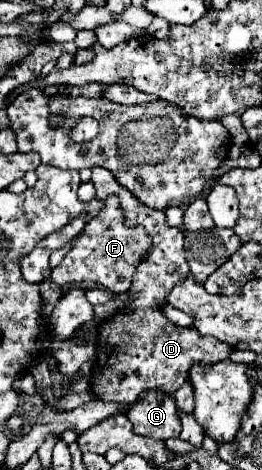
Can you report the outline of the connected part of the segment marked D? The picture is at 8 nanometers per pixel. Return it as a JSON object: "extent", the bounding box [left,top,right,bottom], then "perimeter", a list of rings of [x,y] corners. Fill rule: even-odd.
{"extent":[91,167,231,403],"perimeter":[[[103,167],[91,169],[91,183],[97,189],[97,199],[105,201],[109,195],[117,195],[127,227],[145,227],[151,237],[151,249],[145,251],[131,279],[131,289],[127,291],[129,301],[123,309],[103,319],[97,327],[97,357],[91,371],[91,391],[103,401],[115,403],[135,403],[137,395],[149,389],[163,389],[175,393],[181,383],[185,383],[187,373],[193,363],[213,365],[229,357],[231,347],[213,339],[211,335],[201,335],[195,327],[173,325],[161,305],[167,303],[169,289],[189,277],[189,265],[183,251],[183,233],[177,227],[165,223],[165,213],[149,209],[137,201],[125,187],[113,179],[111,171]]]}

